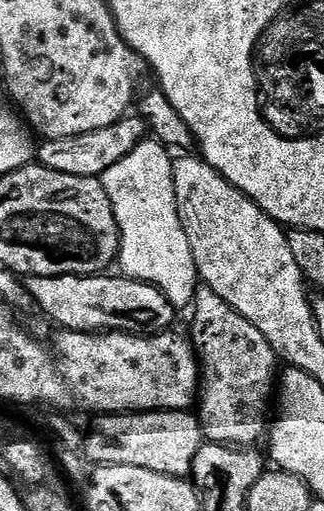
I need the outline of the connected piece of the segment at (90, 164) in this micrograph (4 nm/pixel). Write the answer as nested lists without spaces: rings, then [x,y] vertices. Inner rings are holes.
[[[126,114],[121,117],[118,124],[107,126],[103,130],[91,130],[91,134],[75,134],[71,138],[42,139],[35,148],[36,163],[42,164],[47,170],[55,170],[59,174],[75,174],[79,178],[98,178],[111,170],[115,162],[123,162],[135,146],[146,139],[147,125],[140,116]]]

